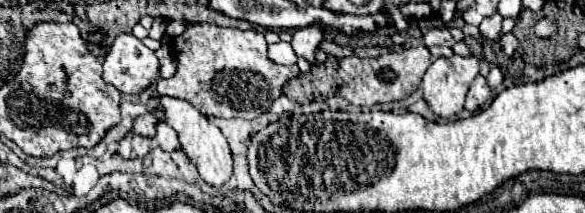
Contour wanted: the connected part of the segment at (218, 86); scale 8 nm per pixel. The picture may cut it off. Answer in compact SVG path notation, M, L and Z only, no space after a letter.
M207 23L187 25L187 31L173 39L177 53L177 73L171 79L159 79L159 95L189 101L205 117L241 117L255 119L265 113L281 95L283 85L299 75L297 65L275 65L267 59L267 43L259 31L223 29Z

